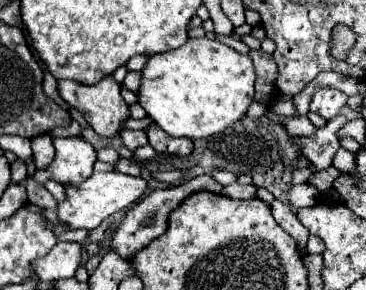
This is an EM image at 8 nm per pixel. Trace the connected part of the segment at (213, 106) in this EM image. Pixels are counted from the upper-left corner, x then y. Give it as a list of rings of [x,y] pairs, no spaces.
[[[188,38],[184,46],[168,52],[150,56],[146,66],[142,68],[142,82],[138,90],[138,102],[146,110],[146,114],[162,126],[170,136],[184,136],[184,138],[206,138],[224,128],[230,128],[236,120],[240,120],[246,108],[254,100],[254,66],[248,54],[240,54],[218,40],[202,38]]]

